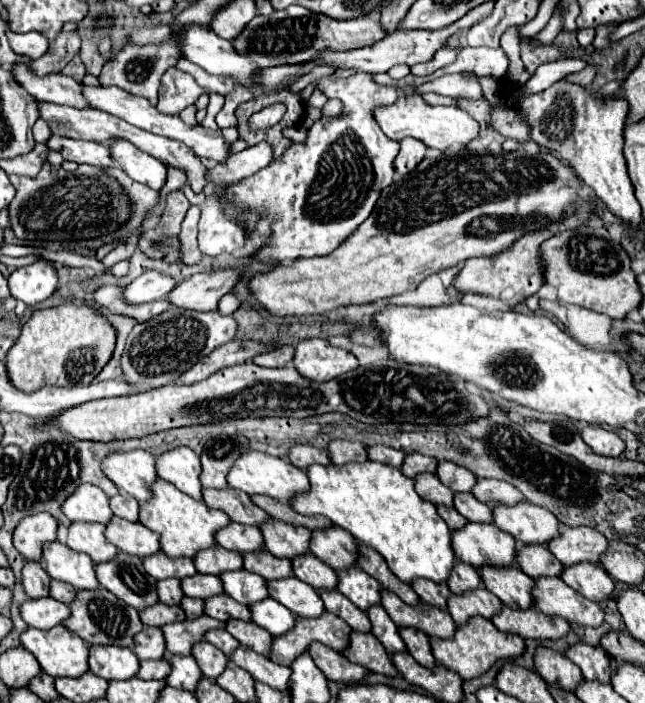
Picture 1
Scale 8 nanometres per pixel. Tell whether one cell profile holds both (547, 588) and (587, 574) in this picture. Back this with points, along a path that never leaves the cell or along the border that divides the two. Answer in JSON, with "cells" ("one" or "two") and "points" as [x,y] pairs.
{"cells":"two","points":[[561,577],[564,583],[567,583],[587,600],[600,604]]}

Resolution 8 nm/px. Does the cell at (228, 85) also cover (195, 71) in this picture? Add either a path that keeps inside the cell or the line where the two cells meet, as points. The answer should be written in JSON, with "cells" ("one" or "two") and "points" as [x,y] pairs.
{"cells":"one","points":[[226,90]]}

